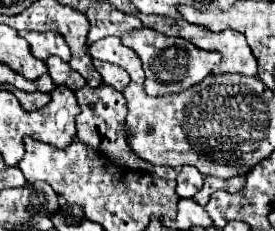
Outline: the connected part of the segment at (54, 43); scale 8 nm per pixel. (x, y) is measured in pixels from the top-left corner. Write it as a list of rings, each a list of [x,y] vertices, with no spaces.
[[[20,31],[20,37],[24,37],[30,43],[30,51],[36,59],[46,61],[50,55],[58,55],[62,61],[70,61],[70,49],[64,43],[62,35],[56,35],[52,31],[48,33],[36,33],[36,31]]]

